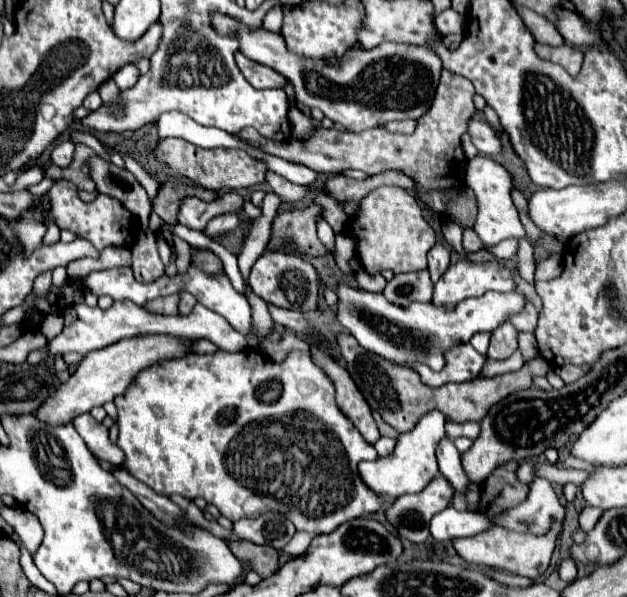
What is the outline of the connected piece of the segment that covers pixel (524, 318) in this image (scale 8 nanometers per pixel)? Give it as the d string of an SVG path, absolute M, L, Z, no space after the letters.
M528 301L526 311L522 311L520 315L516 315L514 319L510 319L510 323L512 323L512 325L518 329L518 331L534 333L534 329L536 329L536 319L538 319L538 313L536 313L534 305Z

